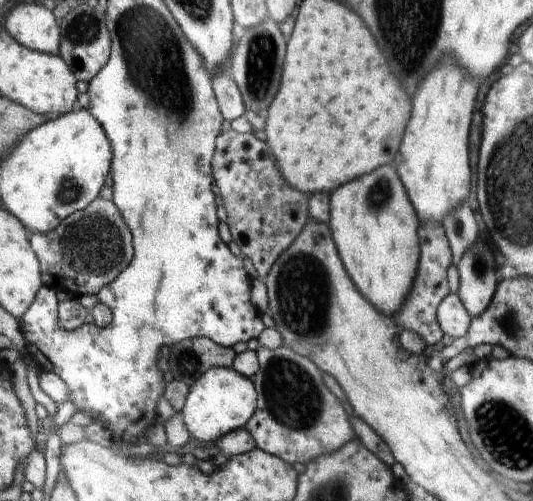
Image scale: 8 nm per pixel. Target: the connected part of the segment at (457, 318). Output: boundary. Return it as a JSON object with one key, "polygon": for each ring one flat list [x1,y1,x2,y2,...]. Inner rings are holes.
{"polygon":[[450,293,443,298,436,311,436,316,443,333,454,338,467,335,472,317,467,313,457,293]]}

